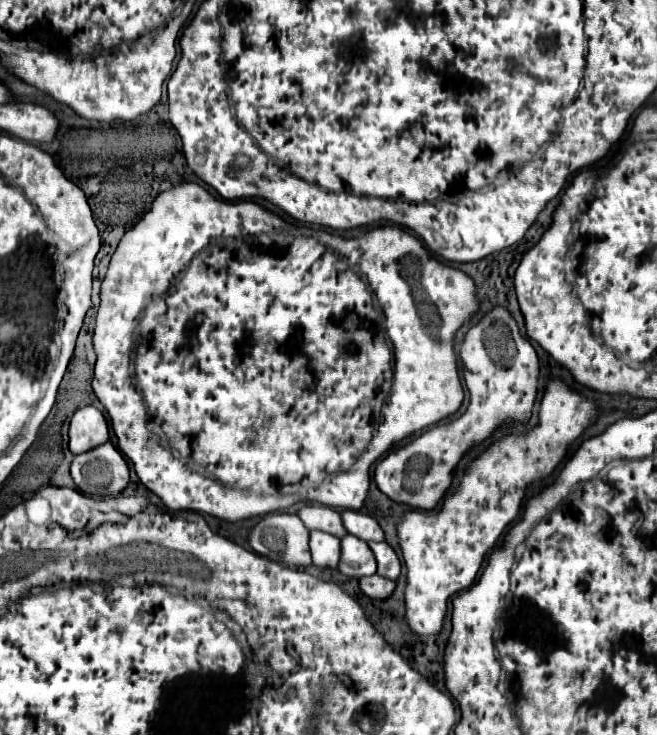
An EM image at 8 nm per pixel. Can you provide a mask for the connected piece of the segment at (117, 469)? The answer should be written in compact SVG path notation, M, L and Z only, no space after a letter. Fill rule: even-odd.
M99 444L71 462L71 476L75 486L85 494L119 494L129 484L129 466L123 454L111 444Z

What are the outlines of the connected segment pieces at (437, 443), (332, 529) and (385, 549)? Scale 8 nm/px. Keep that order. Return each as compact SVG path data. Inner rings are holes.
M493 306L477 324L473 324L457 346L463 364L463 378L469 390L469 406L457 420L437 424L409 444L389 452L375 466L375 484L391 500L419 510L433 510L451 484L451 474L461 456L505 420L527 422L537 396L539 360L531 342L521 336L519 326L505 306Z
M305 504L303 508L299 508L297 516L303 520L303 524L309 530L323 530L329 532L333 536L345 536L347 530L343 528L341 516L337 510L329 508L329 506L319 506L319 504Z
M367 542L367 544L371 548L371 552L375 554L377 574L391 578L391 580L397 580L397 576L401 572L401 564L399 564L395 550L387 542Z

